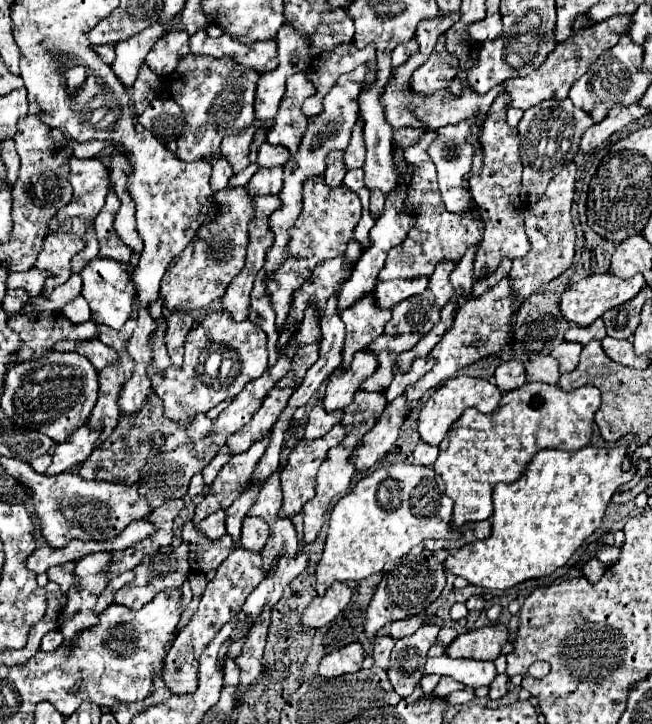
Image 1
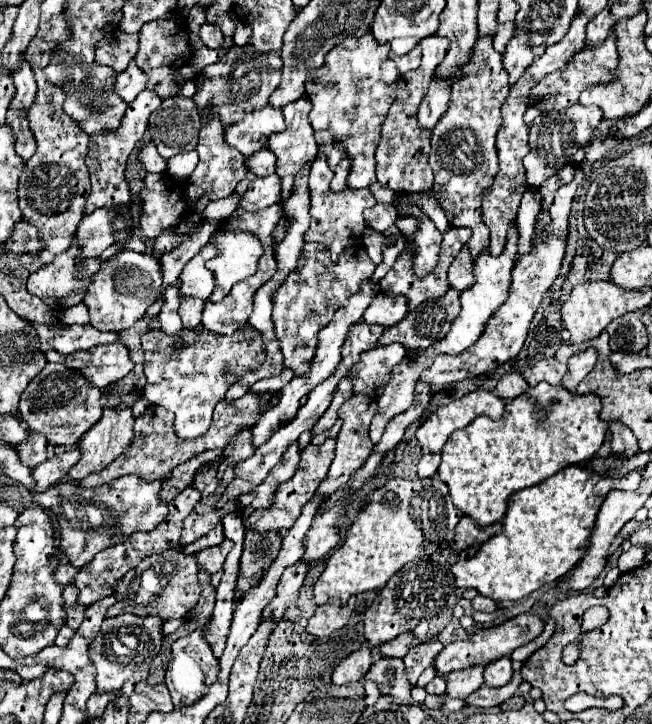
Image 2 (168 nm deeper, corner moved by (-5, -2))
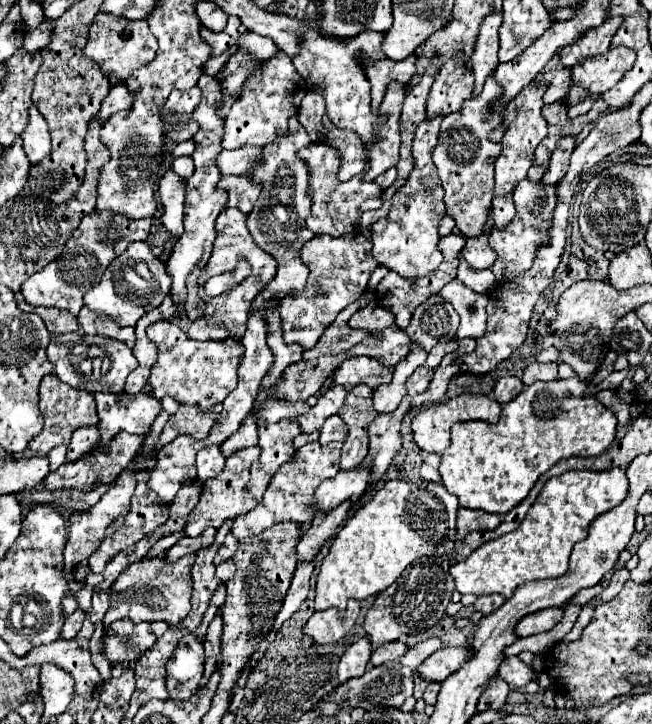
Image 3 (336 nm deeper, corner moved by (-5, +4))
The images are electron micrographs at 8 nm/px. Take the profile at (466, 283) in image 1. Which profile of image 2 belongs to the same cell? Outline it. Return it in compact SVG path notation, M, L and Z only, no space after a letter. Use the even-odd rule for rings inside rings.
M478 36L474 52L470 52L470 64L466 64L466 80L450 86L450 104L446 116L438 120L432 130L432 152L430 166L434 170L434 186L438 202L442 204L448 222L454 226L472 228L472 238L468 240L470 256L476 260L490 244L490 232L480 216L482 192L492 184L498 172L496 154L496 132L502 124L500 106L508 96L508 74L502 66L502 54L494 50L490 36Z

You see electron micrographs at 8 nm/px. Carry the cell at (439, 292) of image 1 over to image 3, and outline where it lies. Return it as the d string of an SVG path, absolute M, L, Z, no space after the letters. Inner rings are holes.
M484 232L484 234L480 234L478 238L468 238L468 240L466 240L466 246L464 246L464 250L462 250L466 262L468 262L470 266L478 268L478 270L490 268L490 266L494 264L494 260L496 260L496 254L494 254L494 250L492 250L490 244L488 244L488 236L490 236L490 234Z

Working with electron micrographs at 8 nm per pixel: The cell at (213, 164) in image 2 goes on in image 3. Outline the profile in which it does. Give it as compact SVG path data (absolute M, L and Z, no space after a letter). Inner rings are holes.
M202 74L198 80L198 88L202 90L202 100L198 104L198 108L194 110L194 120L198 122L200 130L194 134L194 144L196 150L192 154L194 158L194 174L186 180L186 218L184 218L184 234L178 238L178 242L174 244L174 250L168 258L168 274L172 276L172 292L170 296L176 300L176 304L182 304L186 298L186 278L188 274L196 268L208 262L210 258L210 250L212 250L212 242L216 238L216 230L214 230L214 222L218 218L218 214L226 208L226 200L228 194L218 190L216 184L220 180L220 170L216 166L216 156L220 154L222 146L222 120L216 112L216 102L220 100L220 86L216 82L214 76Z

